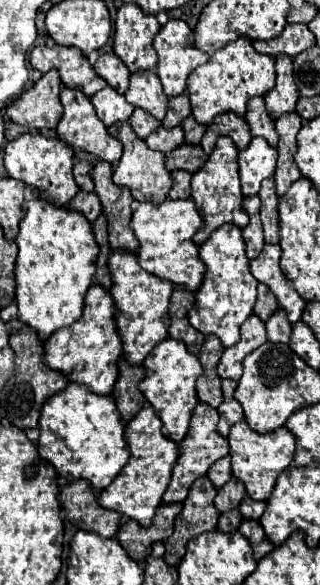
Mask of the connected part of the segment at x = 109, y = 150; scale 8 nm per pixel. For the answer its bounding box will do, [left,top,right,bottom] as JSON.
[56,88,122,164]

